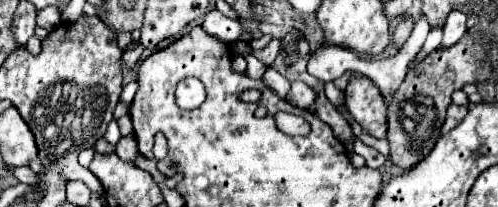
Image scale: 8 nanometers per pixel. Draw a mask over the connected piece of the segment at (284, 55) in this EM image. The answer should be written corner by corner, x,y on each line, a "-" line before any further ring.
291,30
281,38
281,52
271,64
279,74
283,74
289,82
301,80
311,86
315,92
323,92
323,82
313,78
305,68
309,60
309,42
299,30

